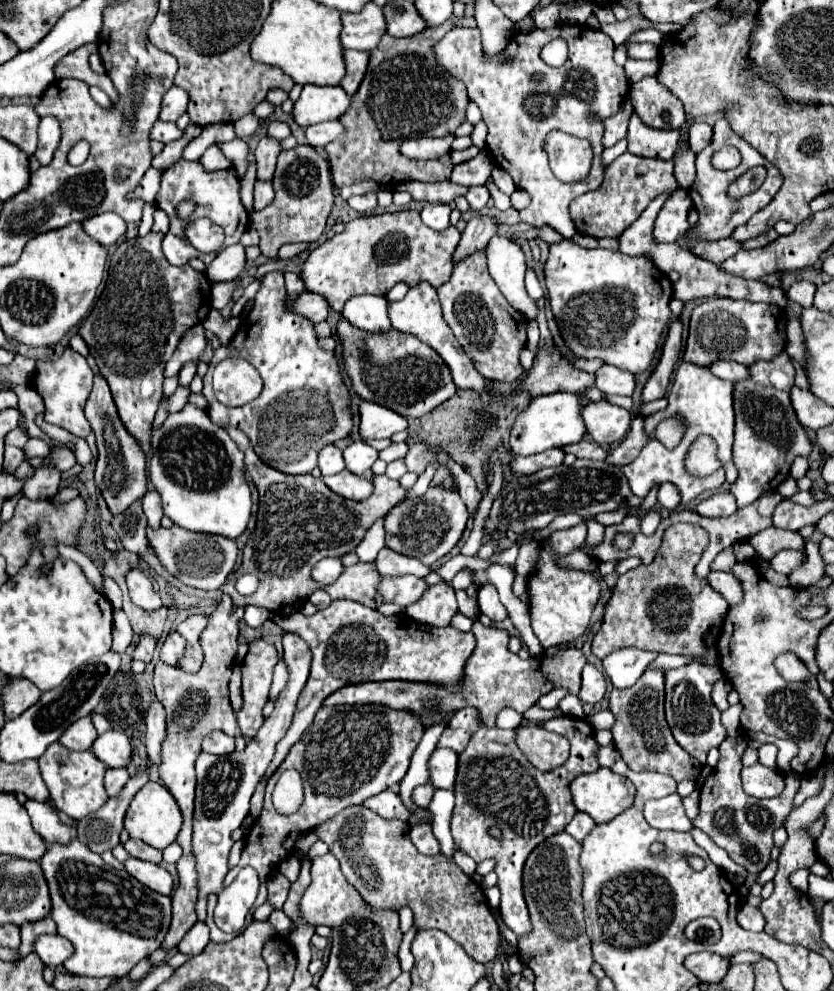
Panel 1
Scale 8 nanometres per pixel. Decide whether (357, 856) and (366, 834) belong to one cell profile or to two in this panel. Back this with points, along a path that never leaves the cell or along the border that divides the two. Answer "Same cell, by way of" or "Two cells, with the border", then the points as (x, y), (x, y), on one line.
Same cell, by way of (358, 855)

